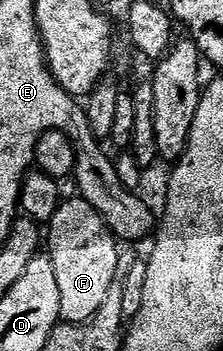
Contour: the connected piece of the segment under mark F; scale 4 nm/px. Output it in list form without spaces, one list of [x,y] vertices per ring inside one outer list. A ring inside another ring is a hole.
[[[86,197],[61,201],[46,222],[46,257],[54,264],[58,279],[60,317],[64,322],[88,322],[106,304],[122,250],[112,229]]]

